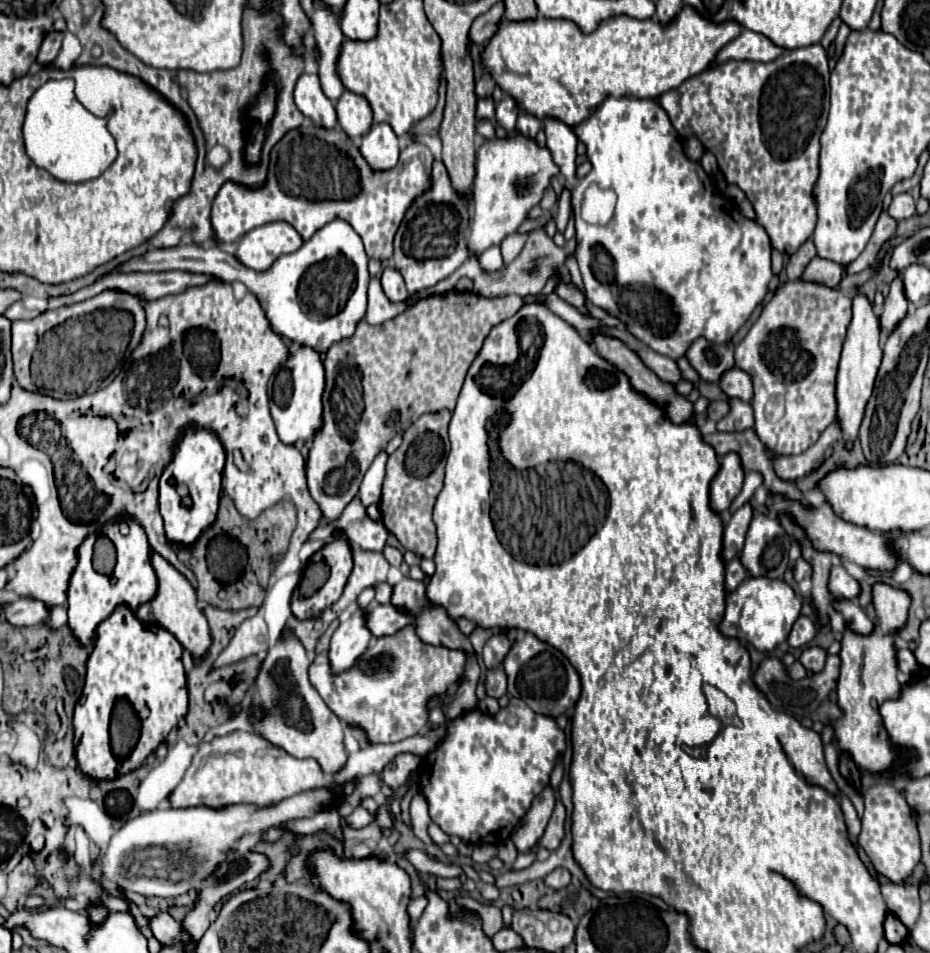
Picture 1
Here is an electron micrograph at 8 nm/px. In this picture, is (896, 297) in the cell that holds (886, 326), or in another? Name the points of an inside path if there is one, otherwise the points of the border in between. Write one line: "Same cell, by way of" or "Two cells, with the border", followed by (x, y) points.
Same cell, by way of (893, 312)

